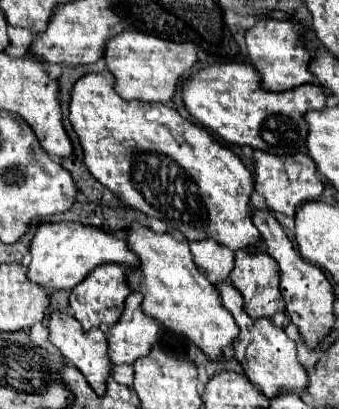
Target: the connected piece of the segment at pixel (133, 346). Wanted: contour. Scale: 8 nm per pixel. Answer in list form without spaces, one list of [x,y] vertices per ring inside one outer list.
[[[132,293],[126,299],[124,313],[122,313],[120,321],[108,329],[108,355],[110,355],[114,365],[120,365],[120,363],[132,365],[138,357],[144,357],[146,353],[150,353],[152,347],[160,339],[160,325],[158,325],[158,321],[154,321],[152,317],[146,317],[140,305],[142,305],[142,293]]]

